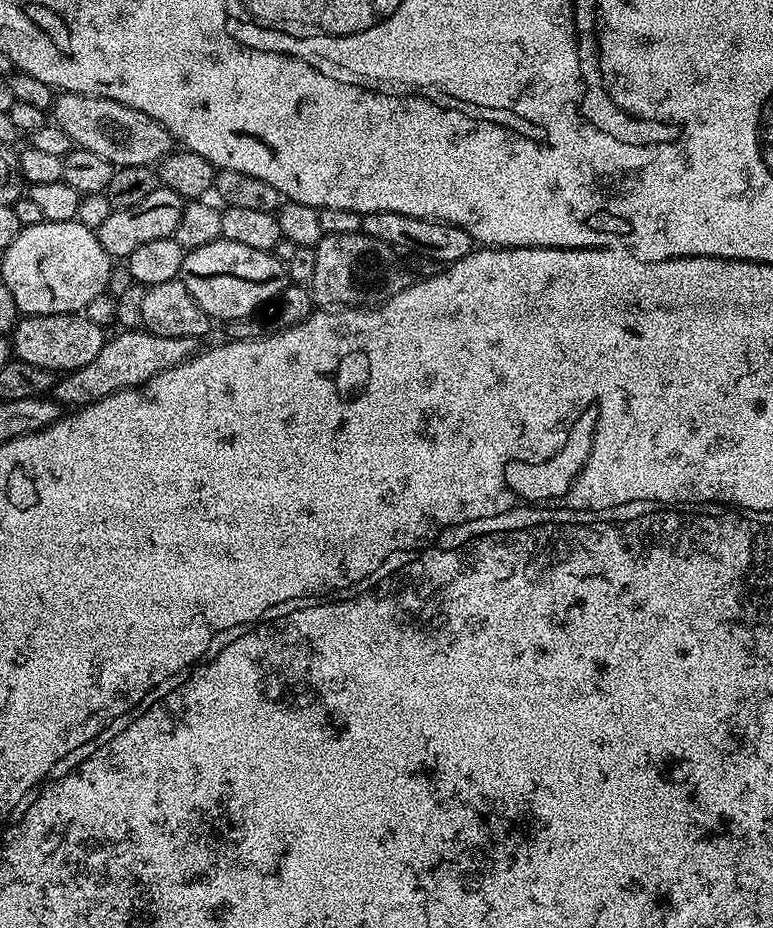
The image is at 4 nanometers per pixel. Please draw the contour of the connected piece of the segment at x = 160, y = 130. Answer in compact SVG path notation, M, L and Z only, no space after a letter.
M60 92L53 99L50 116L54 124L69 135L75 147L102 154L102 158L106 158L116 168L159 165L174 148L172 135L154 118L101 96Z

